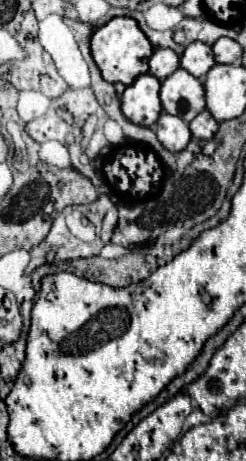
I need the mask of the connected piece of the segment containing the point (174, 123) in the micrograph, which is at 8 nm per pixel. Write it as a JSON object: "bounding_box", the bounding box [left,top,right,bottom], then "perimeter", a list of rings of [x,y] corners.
{"bounding_box":[154,112,192,152],"perimeter":[[[164,112],[160,114],[158,122],[154,124],[154,132],[156,132],[158,140],[164,144],[164,148],[168,148],[170,152],[184,150],[192,138],[190,128],[182,118],[176,118],[176,116],[164,114]]]}

